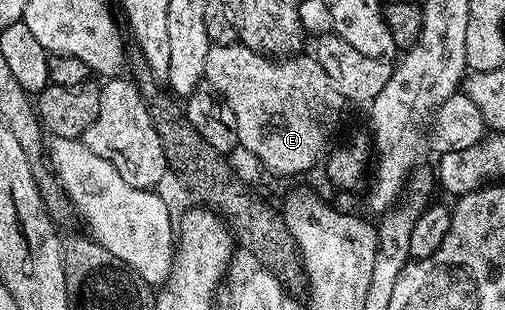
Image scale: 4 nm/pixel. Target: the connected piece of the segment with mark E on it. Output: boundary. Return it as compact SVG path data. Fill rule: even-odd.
M211 45L208 59L204 59L205 80L222 96L229 116L236 123L239 146L247 149L260 164L282 177L294 177L306 173L327 152L326 144L342 121L342 108L348 105L345 97L336 91L336 83L328 79L324 67L313 55L291 55L275 59L248 47L232 45Z

